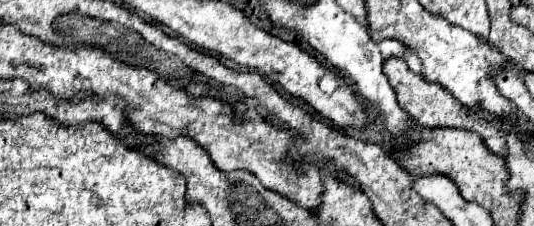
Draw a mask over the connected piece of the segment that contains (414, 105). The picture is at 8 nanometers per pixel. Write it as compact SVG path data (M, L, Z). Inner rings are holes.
M387 58L383 62L383 74L389 78L389 84L391 88L395 90L397 94L397 102L399 106L409 112L419 124L423 126L451 126L451 128L463 128L463 130L471 130L471 132L477 132L485 146L489 148L491 154L497 154L497 156L507 156L507 144L505 144L505 136L511 132L509 130L503 130L503 118L495 116L493 112L487 112L483 108L469 108L465 104L461 104L451 92L447 92L441 84L435 84L435 82L427 82L423 80L419 74L413 74L407 64L399 58Z

